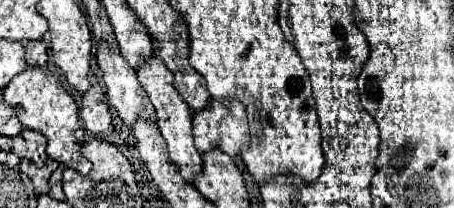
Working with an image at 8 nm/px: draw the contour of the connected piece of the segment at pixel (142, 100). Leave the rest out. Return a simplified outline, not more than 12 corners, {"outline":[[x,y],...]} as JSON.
{"outline":[[116,43],[96,51],[108,103],[126,127],[154,107]]}

